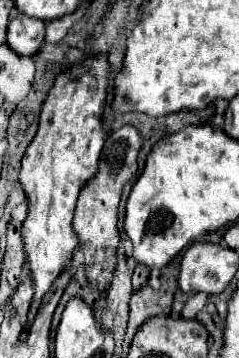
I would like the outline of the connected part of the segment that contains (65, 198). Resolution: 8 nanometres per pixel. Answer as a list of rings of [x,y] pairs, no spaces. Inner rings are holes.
[[[98,54],[96,58],[88,58],[80,66],[74,66],[72,70],[58,74],[56,82],[42,106],[40,114],[40,128],[28,146],[24,158],[22,158],[22,170],[20,170],[20,184],[24,188],[26,200],[28,200],[28,216],[22,226],[22,242],[24,242],[24,252],[26,252],[26,262],[28,270],[34,282],[34,298],[30,304],[30,314],[28,314],[28,324],[26,324],[26,334],[28,328],[38,312],[42,296],[50,290],[52,282],[72,264],[72,254],[74,248],[78,246],[76,234],[72,230],[72,218],[74,218],[74,206],[80,194],[80,188],[94,178],[98,170],[98,158],[106,140],[106,128],[102,124],[102,108],[106,100],[106,86],[108,86],[108,74],[110,74],[110,64],[106,62],[106,54]]]

